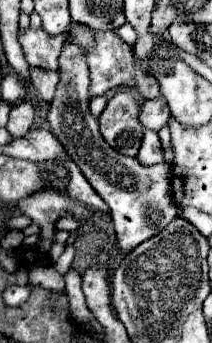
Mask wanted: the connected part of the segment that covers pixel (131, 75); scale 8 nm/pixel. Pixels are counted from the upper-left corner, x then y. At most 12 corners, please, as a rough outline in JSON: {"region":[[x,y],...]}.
{"region":[[98,31],[88,53],[90,95],[120,85],[160,95],[114,31]]}

